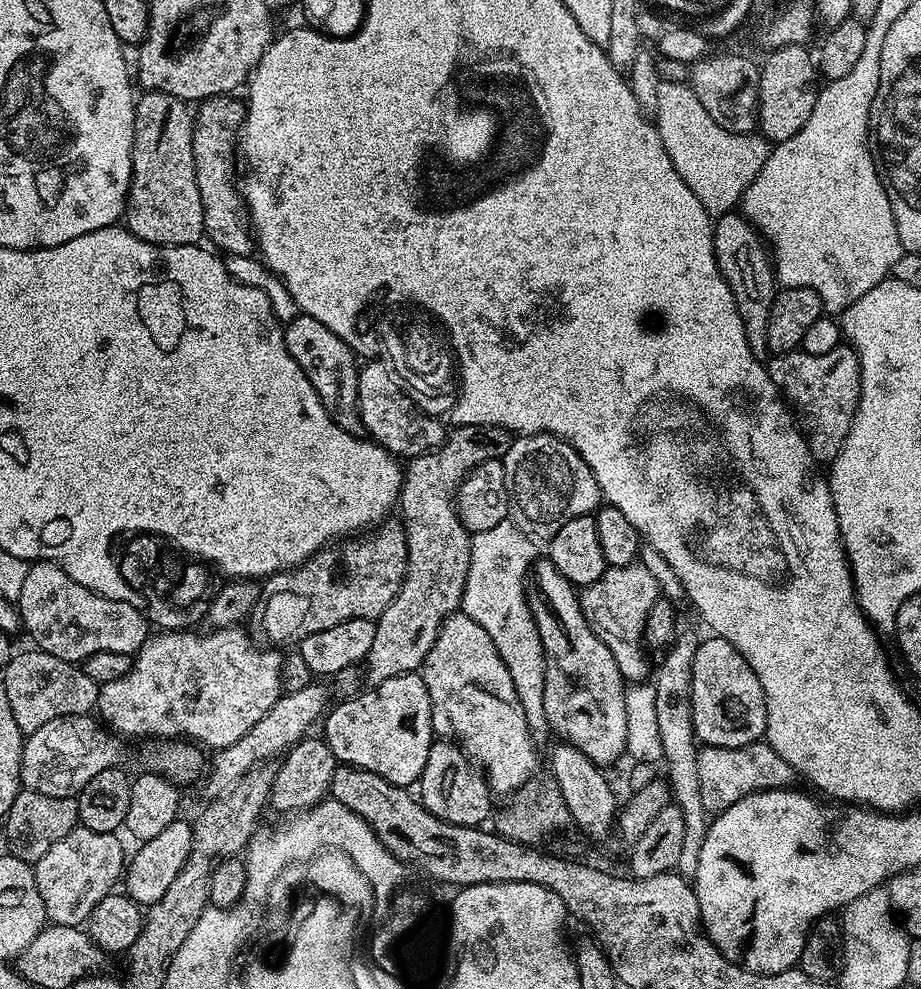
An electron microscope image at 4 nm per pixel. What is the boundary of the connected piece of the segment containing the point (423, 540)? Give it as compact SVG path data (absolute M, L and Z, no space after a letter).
M456 426L445 435L444 443L407 461L398 501L399 519L404 526L408 547L404 581L394 602L390 602L380 619L375 621L374 642L370 642L370 650L366 650L357 664L336 673L337 697L358 696L390 678L416 672L423 665L442 622L460 608L470 566L472 537L460 521L450 494L455 493L465 476L482 466L482 462L503 458L513 439L513 433L502 426Z

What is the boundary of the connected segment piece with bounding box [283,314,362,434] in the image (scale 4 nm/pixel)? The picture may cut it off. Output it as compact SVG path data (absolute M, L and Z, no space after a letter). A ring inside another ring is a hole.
M299 315L283 325L286 350L298 362L300 369L306 374L310 386L318 394L322 406L331 411L332 421L343 432L353 434L361 431L360 409L358 407L358 382L360 381L360 368L358 357L352 350L352 345L342 342L334 330L322 326L318 318ZM357 363L357 364L356 364Z

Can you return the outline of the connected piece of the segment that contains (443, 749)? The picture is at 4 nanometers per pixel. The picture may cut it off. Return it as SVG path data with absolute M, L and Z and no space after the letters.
M440 738L430 746L426 766L418 781L419 788L418 799L424 808L446 823L475 828L483 825L488 815L493 815L494 793L488 787L488 777L473 763L468 753L451 739Z

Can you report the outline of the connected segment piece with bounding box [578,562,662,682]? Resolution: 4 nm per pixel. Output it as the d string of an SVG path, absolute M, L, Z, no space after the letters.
M637 562L626 566L608 566L597 580L583 585L578 592L580 609L594 634L602 638L606 650L614 654L618 662L618 670L624 675L625 681L644 682L649 679L648 656L644 653L646 641L644 627L646 618L656 600L661 599L658 582L646 570L646 566Z

